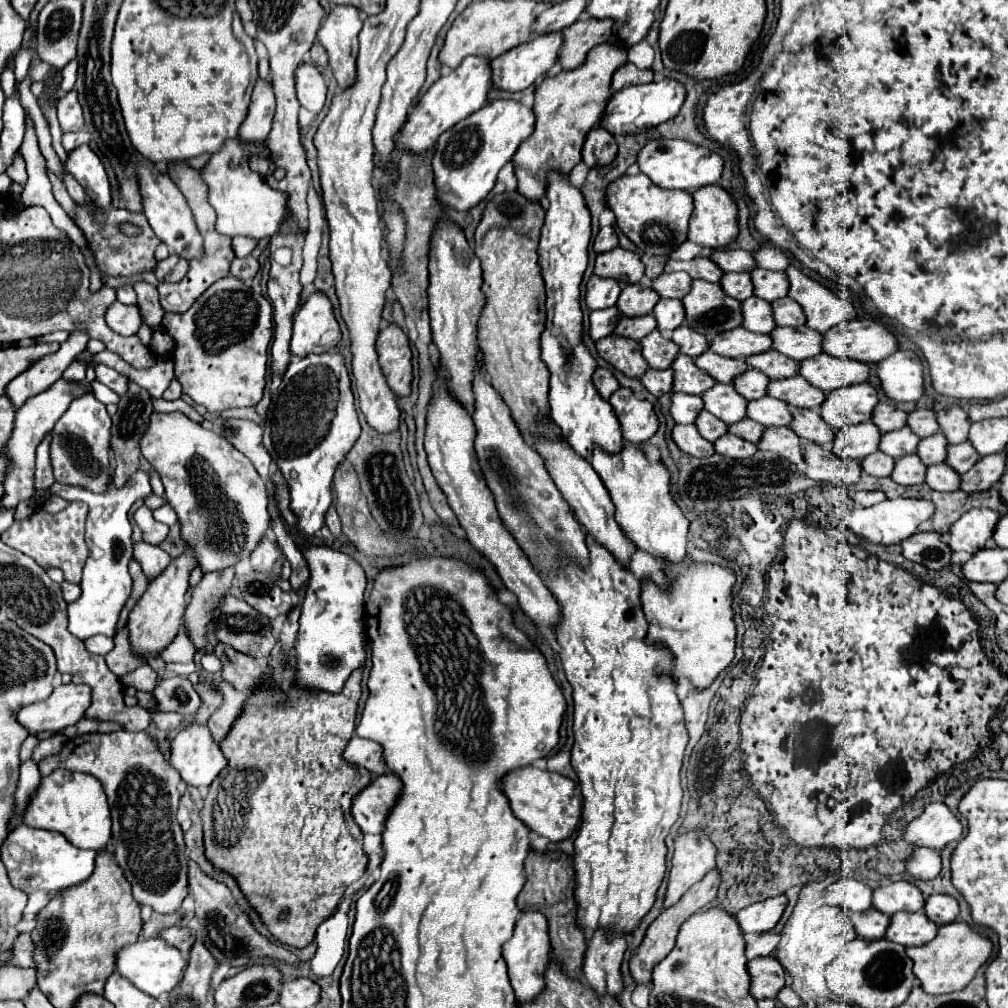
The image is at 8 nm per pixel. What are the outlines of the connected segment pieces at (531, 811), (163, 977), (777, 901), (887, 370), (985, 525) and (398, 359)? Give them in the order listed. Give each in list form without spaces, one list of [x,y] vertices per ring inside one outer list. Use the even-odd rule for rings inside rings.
[[[521,767],[505,775],[503,779],[503,791],[509,797],[513,813],[527,823],[527,827],[541,835],[547,837],[553,843],[569,839],[579,823],[581,823],[581,813],[583,813],[583,801],[581,795],[577,793],[577,783],[571,781],[569,777],[563,777],[559,773],[549,773],[541,771],[537,767]]]
[[[151,937],[151,939],[143,939],[137,943],[131,943],[127,947],[121,947],[117,951],[117,963],[115,963],[117,971],[129,979],[137,989],[159,997],[161,993],[173,991],[177,987],[177,983],[183,979],[183,967],[185,967],[185,959],[181,957],[181,953],[175,947],[169,947],[165,941]]]
[[[779,895],[779,897],[771,897],[761,903],[753,903],[749,907],[743,907],[741,911],[737,911],[735,917],[745,933],[755,933],[755,931],[765,933],[777,925],[777,921],[783,915],[785,905],[787,905],[787,897]]]
[[[899,349],[877,365],[885,395],[893,401],[919,401],[923,395],[923,363],[915,351]]]
[[[971,509],[951,525],[947,545],[953,551],[975,553],[991,543],[991,533],[997,521],[999,513],[991,509]]]
[[[393,323],[381,329],[377,337],[377,353],[379,353],[379,365],[387,377],[391,391],[397,397],[409,395],[413,381],[411,375],[413,365],[411,365],[411,347],[405,331]]]

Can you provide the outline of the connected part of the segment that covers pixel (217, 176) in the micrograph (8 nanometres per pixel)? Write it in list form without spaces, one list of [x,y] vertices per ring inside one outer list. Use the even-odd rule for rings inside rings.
[[[227,141],[201,169],[201,177],[209,187],[209,203],[217,211],[215,229],[227,237],[249,237],[253,241],[271,239],[281,231],[285,219],[291,217],[287,207],[287,193],[267,185],[267,181],[247,167],[247,147],[239,141]]]

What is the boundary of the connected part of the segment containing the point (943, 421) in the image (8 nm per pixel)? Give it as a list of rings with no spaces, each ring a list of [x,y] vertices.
[[[959,405],[951,409],[943,409],[937,413],[941,431],[945,433],[949,443],[963,443],[967,441],[967,431],[971,427],[971,421],[967,419],[967,411]]]

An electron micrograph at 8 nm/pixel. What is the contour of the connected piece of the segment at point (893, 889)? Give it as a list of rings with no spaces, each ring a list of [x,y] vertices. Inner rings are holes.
[[[907,881],[887,883],[873,891],[873,907],[885,915],[895,915],[899,911],[921,911],[925,901],[917,885]]]

